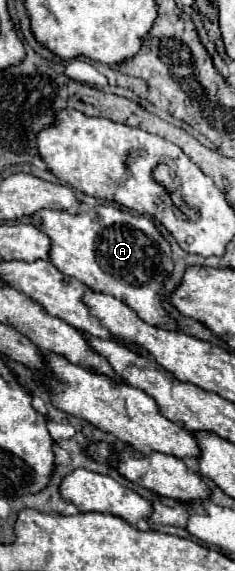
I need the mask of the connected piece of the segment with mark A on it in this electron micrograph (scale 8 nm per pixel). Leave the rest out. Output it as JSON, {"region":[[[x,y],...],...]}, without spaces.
{"region":[[[100,205],[78,215],[42,209],[32,217],[32,221],[52,239],[50,261],[64,275],[82,281],[96,293],[106,293],[120,299],[148,325],[170,331],[178,329],[176,321],[162,307],[160,297],[164,281],[172,273],[172,249],[150,217],[136,217],[136,213],[120,207]]]}

